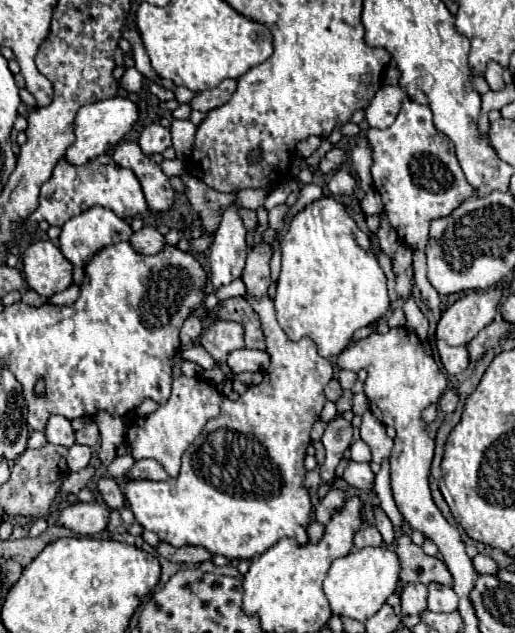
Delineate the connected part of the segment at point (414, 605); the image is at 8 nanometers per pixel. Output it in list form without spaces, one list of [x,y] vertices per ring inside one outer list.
[[[408,583],[402,587],[400,593],[400,603],[402,603],[402,613],[404,615],[420,615],[426,611],[426,585],[422,583]]]

